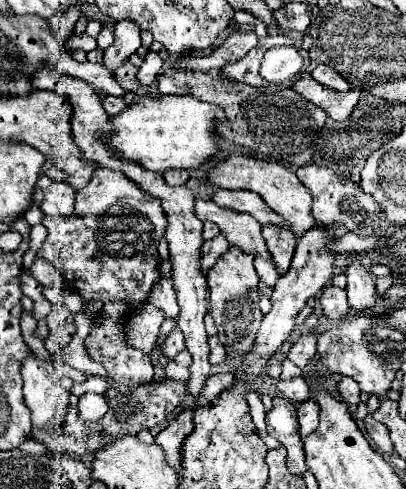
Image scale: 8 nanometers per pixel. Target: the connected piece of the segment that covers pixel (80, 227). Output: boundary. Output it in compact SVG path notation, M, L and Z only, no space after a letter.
M96 169L90 183L76 193L76 209L82 209L84 213L72 213L68 217L50 217L46 215L42 219L44 227L48 229L48 237L44 245L38 249L38 257L48 259L52 265L60 269L66 283L72 285L74 291L82 297L86 317L92 321L92 333L86 337L84 345L90 355L90 359L104 365L108 375L118 385L146 385L154 377L154 365L150 361L150 355L146 355L140 349L134 349L128 345L126 337L122 335L122 329L128 321L128 315L136 311L150 295L152 285L160 279L158 271L158 241L166 231L168 221L164 215L164 209L160 205L160 199L148 195L142 191L132 179L128 179L120 171L112 169Z

